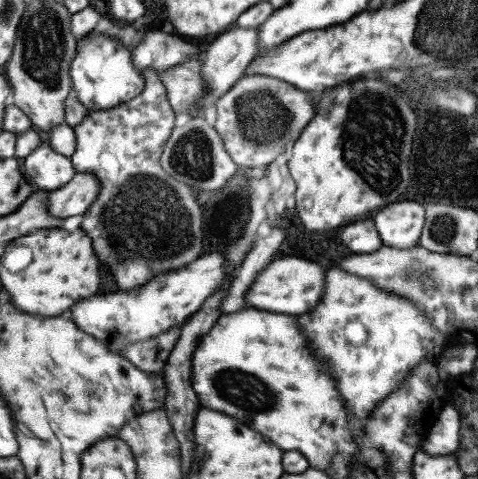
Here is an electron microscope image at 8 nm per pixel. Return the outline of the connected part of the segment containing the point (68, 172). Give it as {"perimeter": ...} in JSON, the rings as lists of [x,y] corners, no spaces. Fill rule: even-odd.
{"perimeter":[[[47,143],[23,160],[23,170],[36,189],[48,192],[67,186],[77,174],[72,157],[55,152]]]}

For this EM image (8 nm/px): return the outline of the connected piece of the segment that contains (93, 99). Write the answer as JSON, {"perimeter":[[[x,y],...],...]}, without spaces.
{"perimeter":[[[95,30],[87,38],[78,42],[77,56],[73,60],[72,80],[79,102],[91,110],[111,110],[132,98],[139,96],[145,89],[145,80],[133,62],[133,52],[125,48],[121,40],[103,36]]]}

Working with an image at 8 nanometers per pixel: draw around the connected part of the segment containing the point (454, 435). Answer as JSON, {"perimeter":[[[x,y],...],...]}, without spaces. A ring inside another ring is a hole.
{"perimeter":[[[446,404],[435,415],[434,423],[421,439],[420,450],[430,456],[453,453],[459,446],[459,432],[459,412]]]}

